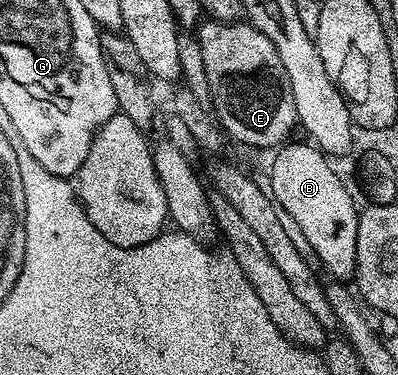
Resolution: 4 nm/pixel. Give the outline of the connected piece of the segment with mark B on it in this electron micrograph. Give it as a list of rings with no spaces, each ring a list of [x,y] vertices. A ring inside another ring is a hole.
[[[286,143],[277,150],[274,162],[270,165],[270,185],[268,192],[279,210],[292,222],[293,228],[302,232],[304,240],[310,244],[318,261],[331,273],[331,278],[346,283],[353,278],[356,267],[356,227],[358,226],[359,206],[354,206],[354,197],[346,190],[346,185],[334,174],[327,154],[310,143]]]

